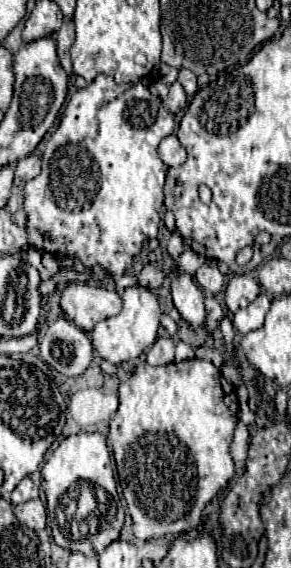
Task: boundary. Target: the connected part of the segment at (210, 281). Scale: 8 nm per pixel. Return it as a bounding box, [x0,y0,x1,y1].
[197,263,225,295]

